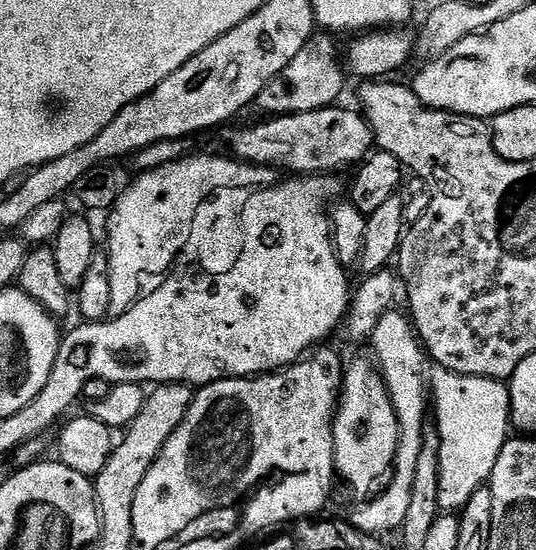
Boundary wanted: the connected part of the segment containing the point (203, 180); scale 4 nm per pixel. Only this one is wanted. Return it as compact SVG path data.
M226 154L210 156L186 156L171 164L162 164L143 176L129 181L126 191L109 213L107 255L110 257L110 281L112 302L110 310L114 316L124 314L143 295L142 279L158 276L170 271L178 252L188 242L190 218L198 201L210 189L223 185L279 183L277 168L255 166L244 160L236 160Z

